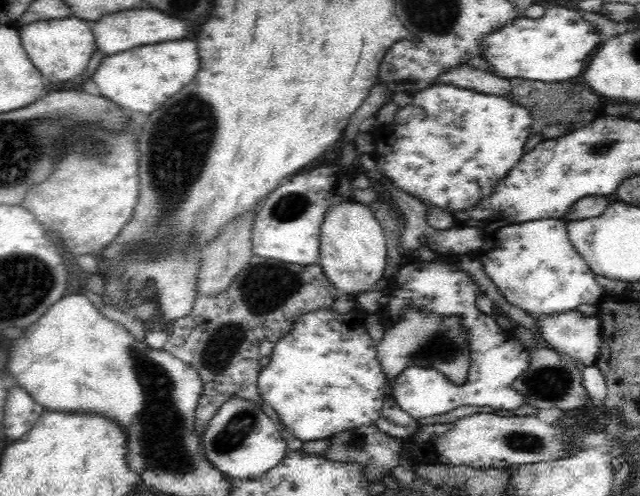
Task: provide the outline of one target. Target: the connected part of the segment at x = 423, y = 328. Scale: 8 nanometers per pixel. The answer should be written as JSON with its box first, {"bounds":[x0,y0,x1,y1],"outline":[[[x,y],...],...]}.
{"bounds":[376,308,470,385],"outline":[[[406,308],[398,321],[389,326],[381,342],[376,343],[377,359],[386,381],[391,383],[406,366],[429,367],[437,369],[456,385],[466,383],[470,369],[470,346],[468,336],[462,330],[462,318],[458,315],[438,316],[432,312],[418,312],[414,308]]]}

